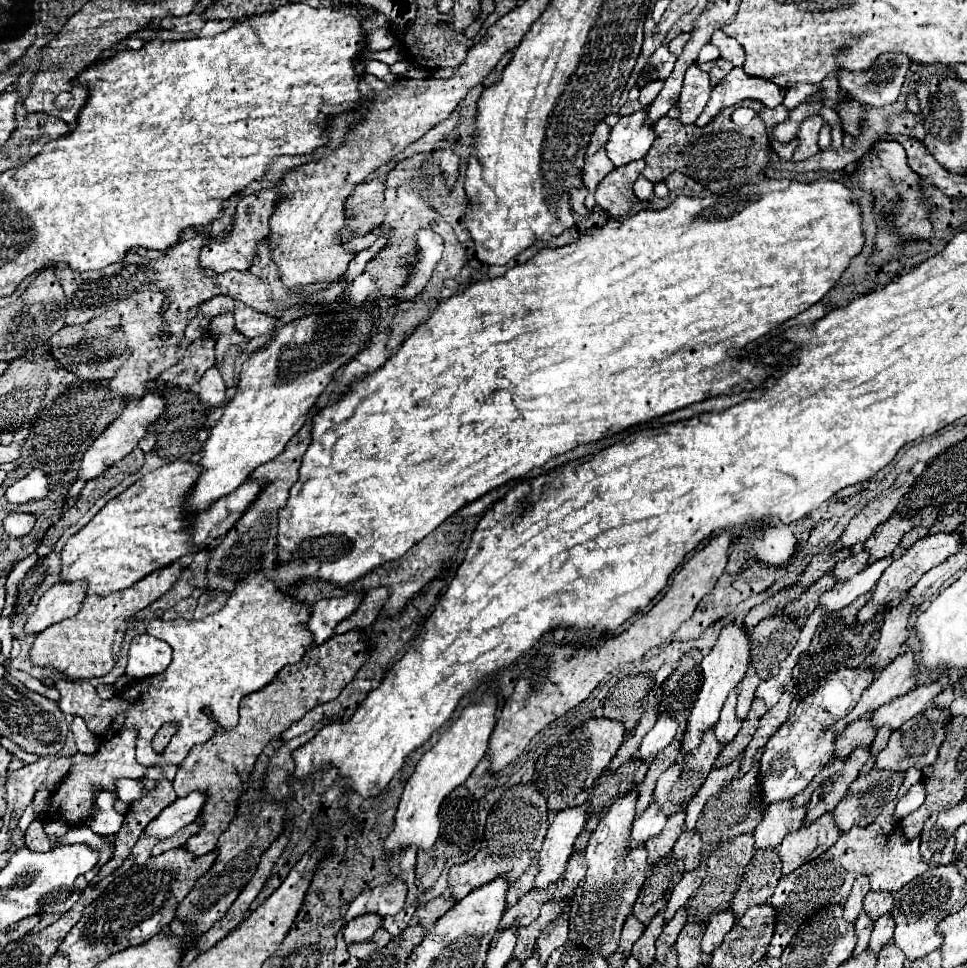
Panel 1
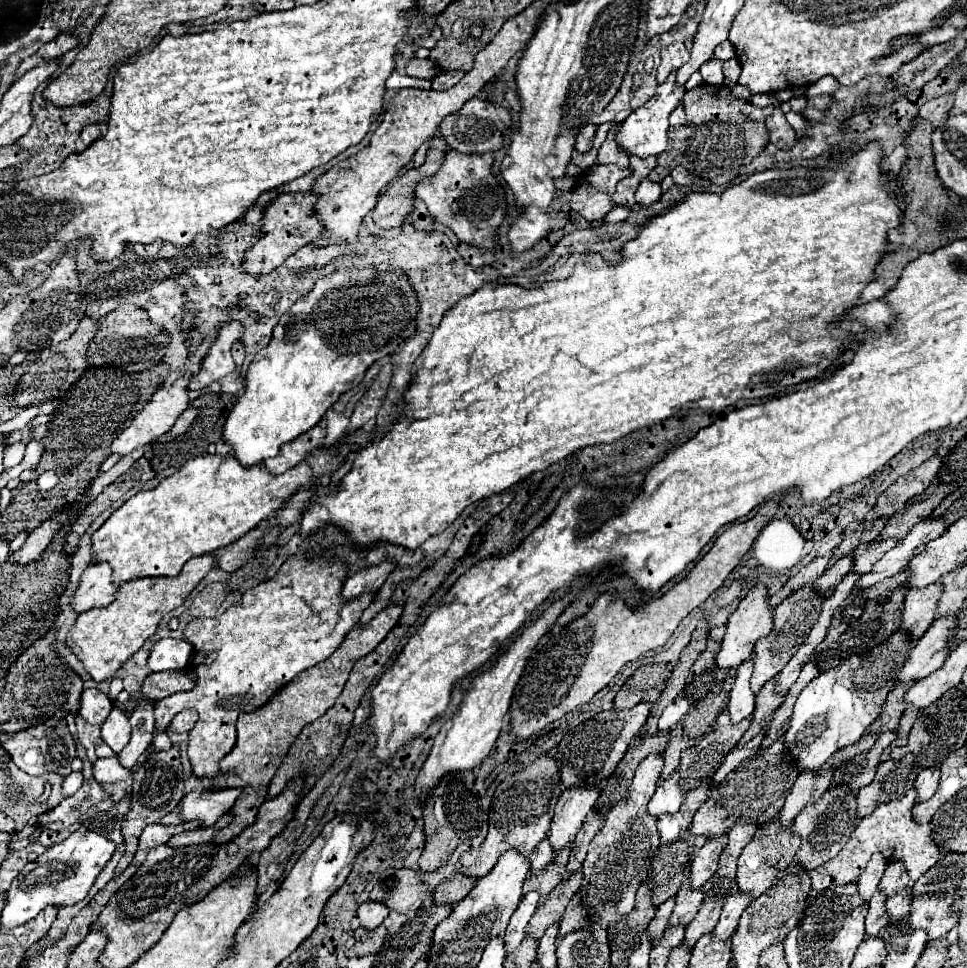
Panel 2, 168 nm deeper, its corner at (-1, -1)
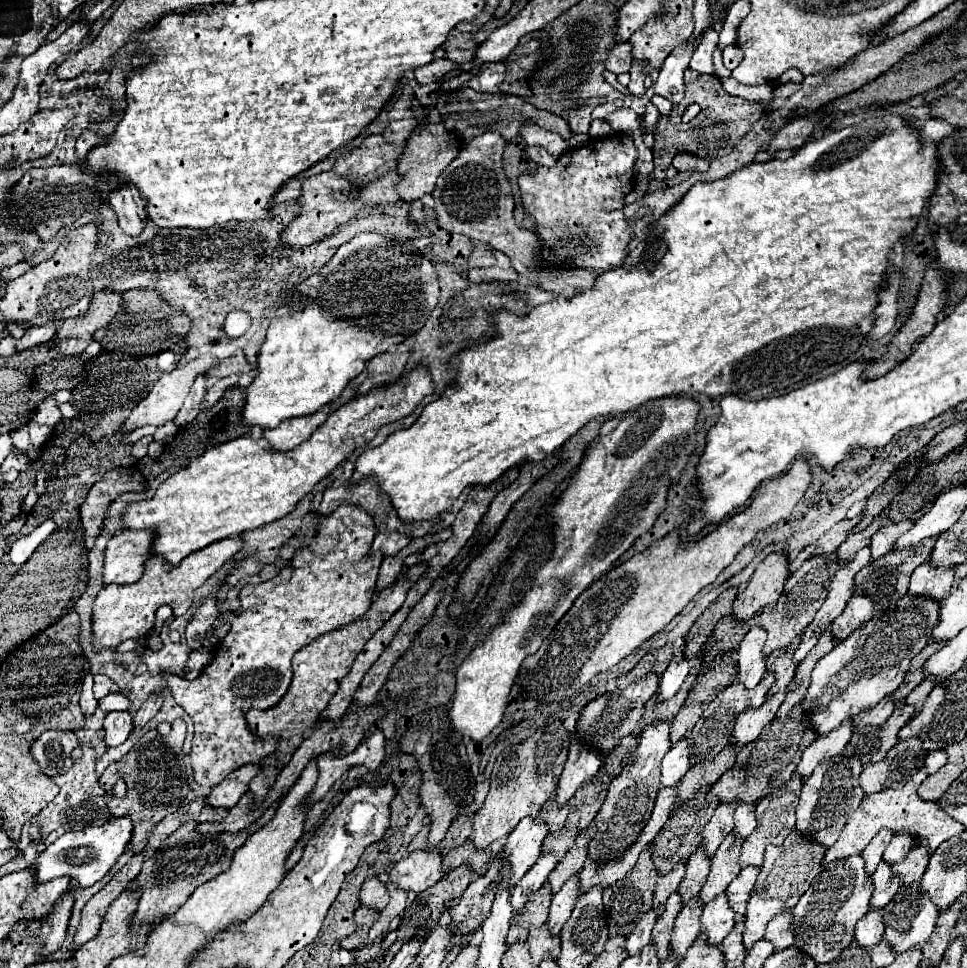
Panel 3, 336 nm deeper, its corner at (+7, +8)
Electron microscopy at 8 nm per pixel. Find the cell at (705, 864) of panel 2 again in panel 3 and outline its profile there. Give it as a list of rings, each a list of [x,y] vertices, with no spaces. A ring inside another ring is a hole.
[[[720,804],[714,810],[710,822],[702,828],[702,832],[700,832],[700,846],[704,848],[708,858],[714,856],[716,848],[732,832],[732,826],[734,826],[732,814],[734,814],[734,804]]]

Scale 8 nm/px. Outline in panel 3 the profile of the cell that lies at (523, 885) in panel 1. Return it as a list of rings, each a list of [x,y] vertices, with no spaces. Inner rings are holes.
[[[554,798],[548,800],[548,802],[542,806],[540,818],[542,818],[542,822],[548,826],[548,834],[552,834],[552,832],[556,832],[556,830],[560,830],[560,828],[564,826],[568,812],[570,812],[570,806],[566,804],[562,810],[558,810],[558,806],[554,806]]]

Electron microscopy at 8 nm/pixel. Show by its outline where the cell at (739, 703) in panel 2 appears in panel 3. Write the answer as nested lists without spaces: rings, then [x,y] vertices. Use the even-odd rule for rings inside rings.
[[[754,626],[738,646],[736,682],[740,682],[746,688],[754,688],[766,674],[766,658],[762,658],[764,640],[766,640],[766,632]]]

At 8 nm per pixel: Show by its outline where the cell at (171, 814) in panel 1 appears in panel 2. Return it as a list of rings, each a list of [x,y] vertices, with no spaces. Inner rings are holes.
[[[220,789],[208,793],[190,793],[182,799],[182,821],[202,821],[204,827],[214,825],[224,813],[228,813],[242,789]]]

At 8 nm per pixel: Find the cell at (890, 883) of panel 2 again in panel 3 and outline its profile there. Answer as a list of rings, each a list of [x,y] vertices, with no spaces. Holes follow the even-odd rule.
[[[894,834],[894,838],[884,850],[884,862],[890,866],[896,862],[902,862],[912,846],[914,846],[914,840],[910,838],[910,834]]]

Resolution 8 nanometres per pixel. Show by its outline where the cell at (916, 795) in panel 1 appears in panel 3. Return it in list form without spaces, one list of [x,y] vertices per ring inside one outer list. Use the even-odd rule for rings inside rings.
[[[934,750],[934,752],[928,752],[926,760],[924,760],[924,768],[928,774],[934,774],[938,772],[942,766],[946,764],[946,754],[942,750]]]

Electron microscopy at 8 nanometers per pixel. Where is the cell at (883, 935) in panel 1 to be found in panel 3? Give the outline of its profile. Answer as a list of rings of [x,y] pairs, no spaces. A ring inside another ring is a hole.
[[[914,846],[912,852],[910,852],[910,856],[908,856],[906,860],[902,860],[902,864],[892,866],[892,872],[900,878],[900,882],[902,882],[904,886],[908,886],[908,884],[920,880],[920,876],[922,876],[924,870],[926,870],[928,858],[930,858],[930,854],[926,852],[924,846]]]

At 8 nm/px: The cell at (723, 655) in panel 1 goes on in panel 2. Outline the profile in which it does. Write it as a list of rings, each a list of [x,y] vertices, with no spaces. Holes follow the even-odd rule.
[[[756,583],[748,595],[740,601],[738,609],[730,615],[728,623],[726,623],[726,635],[722,639],[722,649],[720,653],[716,655],[716,663],[718,667],[722,667],[724,671],[732,673],[742,661],[750,659],[752,657],[752,649],[754,649],[754,643],[764,637],[764,635],[770,635],[770,629],[772,629],[772,615],[774,615],[774,609],[770,607],[770,595],[768,595],[768,589],[764,583]]]

